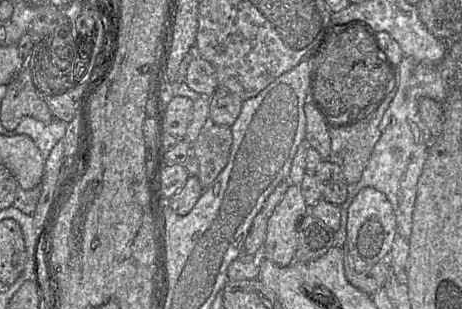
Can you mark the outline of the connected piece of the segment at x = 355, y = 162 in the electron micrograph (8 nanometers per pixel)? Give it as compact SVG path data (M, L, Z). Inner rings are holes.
M397 78L395 82L390 82L387 88L387 94L377 109L369 114L364 114L364 119L359 123L351 127L329 130L331 156L330 159L325 160L333 161L340 166L348 185L356 184L361 179L362 173L371 157L374 146L381 136L379 125L386 110L396 95L398 85L399 83Z

